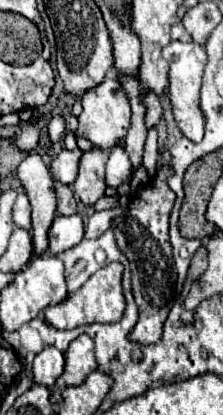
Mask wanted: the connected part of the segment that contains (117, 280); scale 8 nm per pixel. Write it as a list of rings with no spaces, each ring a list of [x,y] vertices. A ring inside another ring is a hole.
[[[112,262],[104,268],[100,268],[96,274],[92,274],[82,284],[82,288],[76,294],[68,296],[64,302],[60,302],[56,306],[48,306],[44,310],[46,320],[58,330],[72,330],[76,326],[94,324],[94,322],[104,322],[104,324],[120,322],[124,308],[126,308],[126,300],[122,294],[122,272],[124,272],[124,266],[120,262]]]

